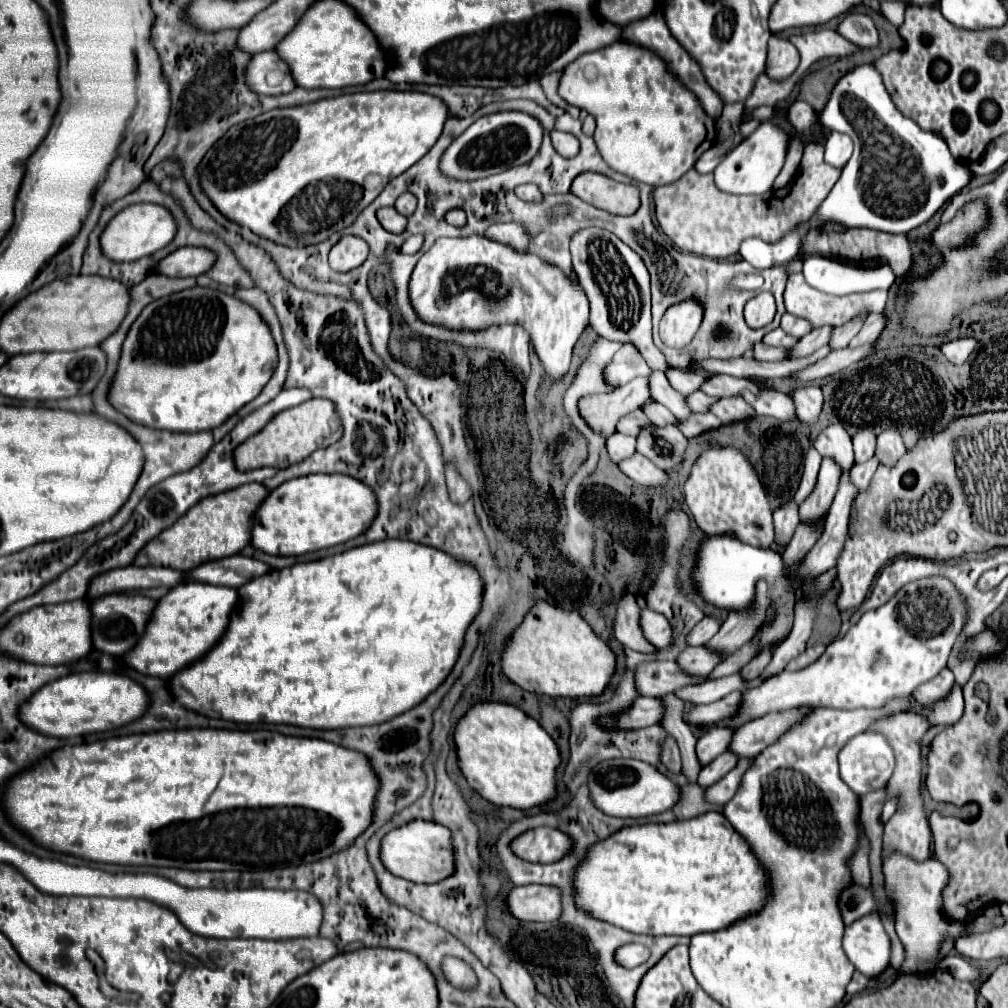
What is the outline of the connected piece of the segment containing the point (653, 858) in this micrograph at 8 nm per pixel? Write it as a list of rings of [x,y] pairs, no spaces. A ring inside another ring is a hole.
[[[717,812],[671,824],[621,828],[607,840],[595,844],[575,872],[575,900],[579,908],[623,930],[653,936],[695,936],[723,930],[741,918],[761,912],[767,900],[767,888],[767,870],[755,858],[749,842]]]

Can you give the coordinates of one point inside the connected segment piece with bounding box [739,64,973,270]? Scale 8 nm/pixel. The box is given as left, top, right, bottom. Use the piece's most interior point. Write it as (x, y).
(899, 175)

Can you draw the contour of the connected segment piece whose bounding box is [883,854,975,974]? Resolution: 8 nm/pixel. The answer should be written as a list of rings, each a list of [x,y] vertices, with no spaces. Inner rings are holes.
[[[891,854],[883,860],[883,874],[887,894],[893,898],[897,906],[895,930],[905,948],[905,962],[901,964],[899,972],[917,972],[927,962],[937,966],[941,962],[943,942],[947,938],[951,938],[953,942],[959,940],[961,936],[965,936],[965,930],[969,930],[975,924],[975,920],[969,920],[969,924],[961,924],[945,916],[943,888],[949,882],[949,870],[937,860],[915,862],[903,854]]]

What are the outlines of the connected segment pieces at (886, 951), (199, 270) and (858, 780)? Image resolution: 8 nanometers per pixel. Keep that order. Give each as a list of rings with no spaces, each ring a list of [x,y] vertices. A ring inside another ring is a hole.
[[[877,914],[845,928],[843,950],[851,964],[867,978],[879,976],[891,964],[891,942]]]
[[[185,246],[185,248],[175,250],[167,258],[163,258],[157,266],[157,272],[165,276],[177,276],[177,278],[201,276],[209,268],[213,268],[215,260],[217,260],[215,252],[211,252],[209,248]]]
[[[861,732],[853,736],[839,752],[839,770],[841,770],[841,780],[857,794],[863,796],[867,792],[883,788],[895,768],[895,752],[889,746],[887,738],[879,732]]]

